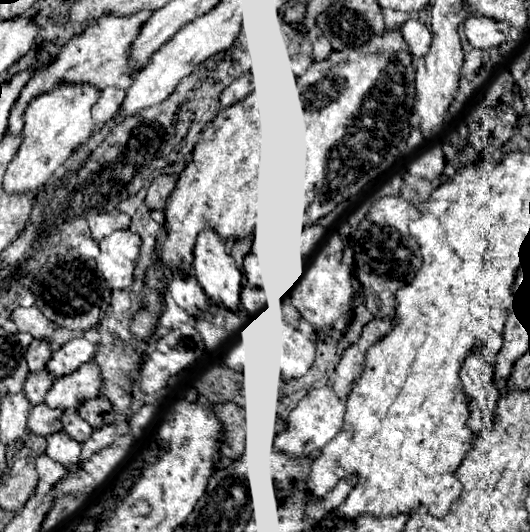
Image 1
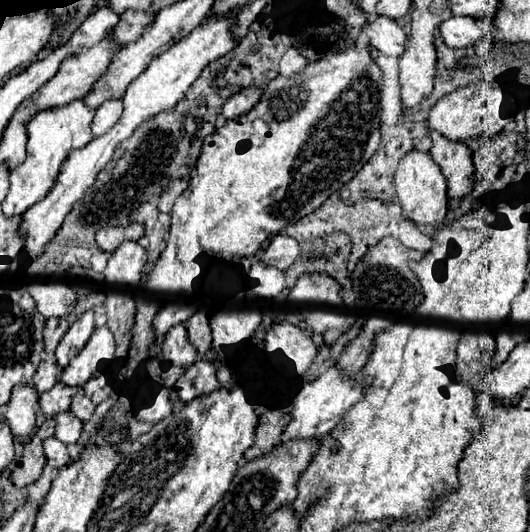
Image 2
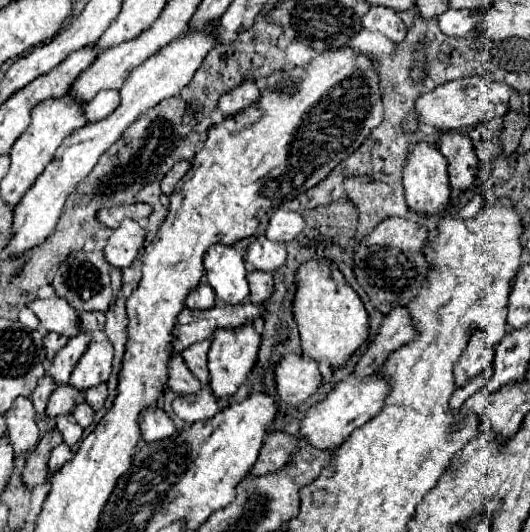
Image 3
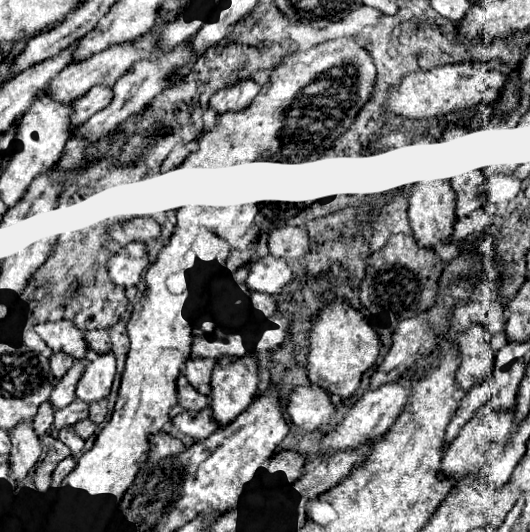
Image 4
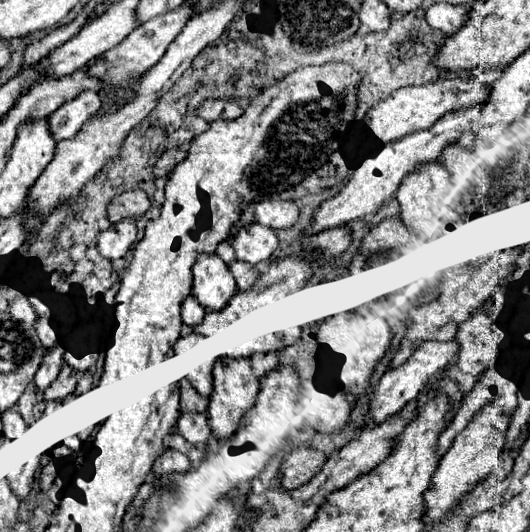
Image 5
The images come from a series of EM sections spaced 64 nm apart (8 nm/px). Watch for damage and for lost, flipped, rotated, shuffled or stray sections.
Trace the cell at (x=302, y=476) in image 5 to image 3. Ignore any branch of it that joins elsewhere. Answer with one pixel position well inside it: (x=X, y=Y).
(x=279, y=446)

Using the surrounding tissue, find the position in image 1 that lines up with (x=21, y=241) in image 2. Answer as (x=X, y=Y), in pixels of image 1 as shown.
(x=17, y=226)

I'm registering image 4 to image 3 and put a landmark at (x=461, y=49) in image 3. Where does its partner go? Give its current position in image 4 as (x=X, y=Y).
(x=458, y=32)

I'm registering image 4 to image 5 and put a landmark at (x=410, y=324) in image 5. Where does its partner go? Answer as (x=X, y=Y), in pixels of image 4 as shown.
(x=405, y=334)

